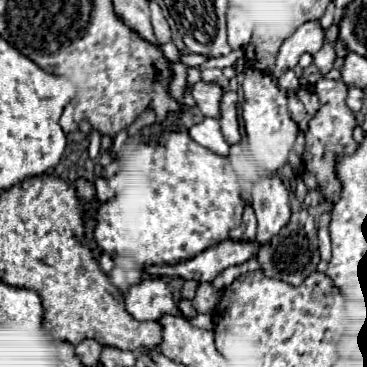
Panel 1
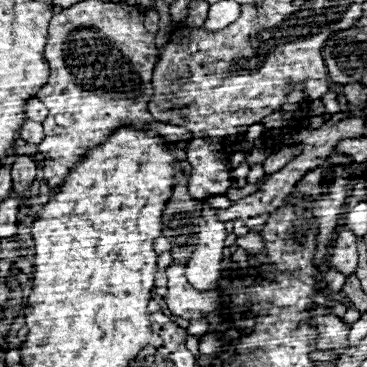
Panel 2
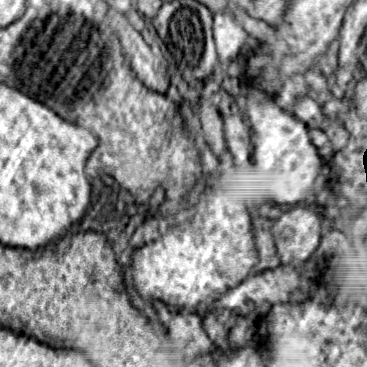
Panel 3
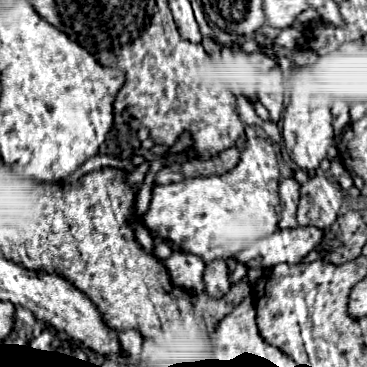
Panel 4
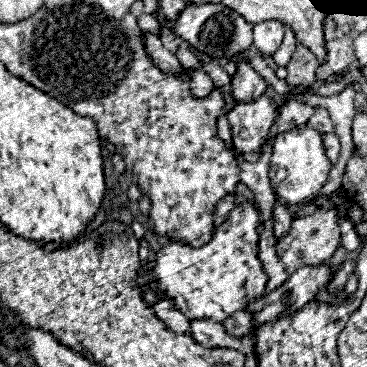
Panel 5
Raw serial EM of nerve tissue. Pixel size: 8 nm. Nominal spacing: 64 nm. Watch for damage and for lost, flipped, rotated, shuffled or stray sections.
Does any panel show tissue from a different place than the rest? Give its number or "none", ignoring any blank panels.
2

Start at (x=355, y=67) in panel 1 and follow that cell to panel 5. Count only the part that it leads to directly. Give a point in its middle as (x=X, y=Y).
(x=365, y=129)

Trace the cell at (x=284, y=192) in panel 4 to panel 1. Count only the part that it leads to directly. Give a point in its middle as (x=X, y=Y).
(x=248, y=231)

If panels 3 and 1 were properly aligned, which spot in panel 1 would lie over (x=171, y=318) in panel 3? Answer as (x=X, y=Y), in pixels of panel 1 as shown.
(x=135, y=275)

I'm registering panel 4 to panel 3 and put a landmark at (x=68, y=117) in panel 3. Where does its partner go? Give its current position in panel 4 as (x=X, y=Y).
(x=104, y=57)

